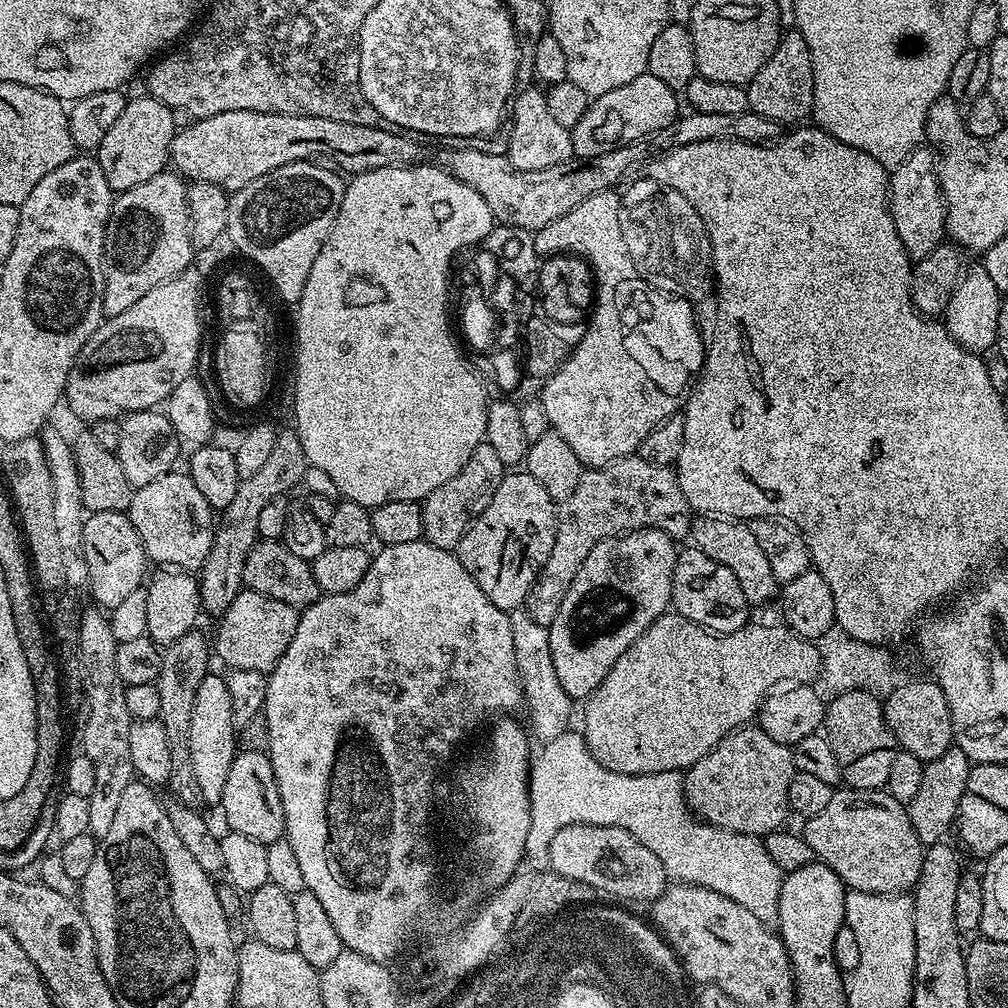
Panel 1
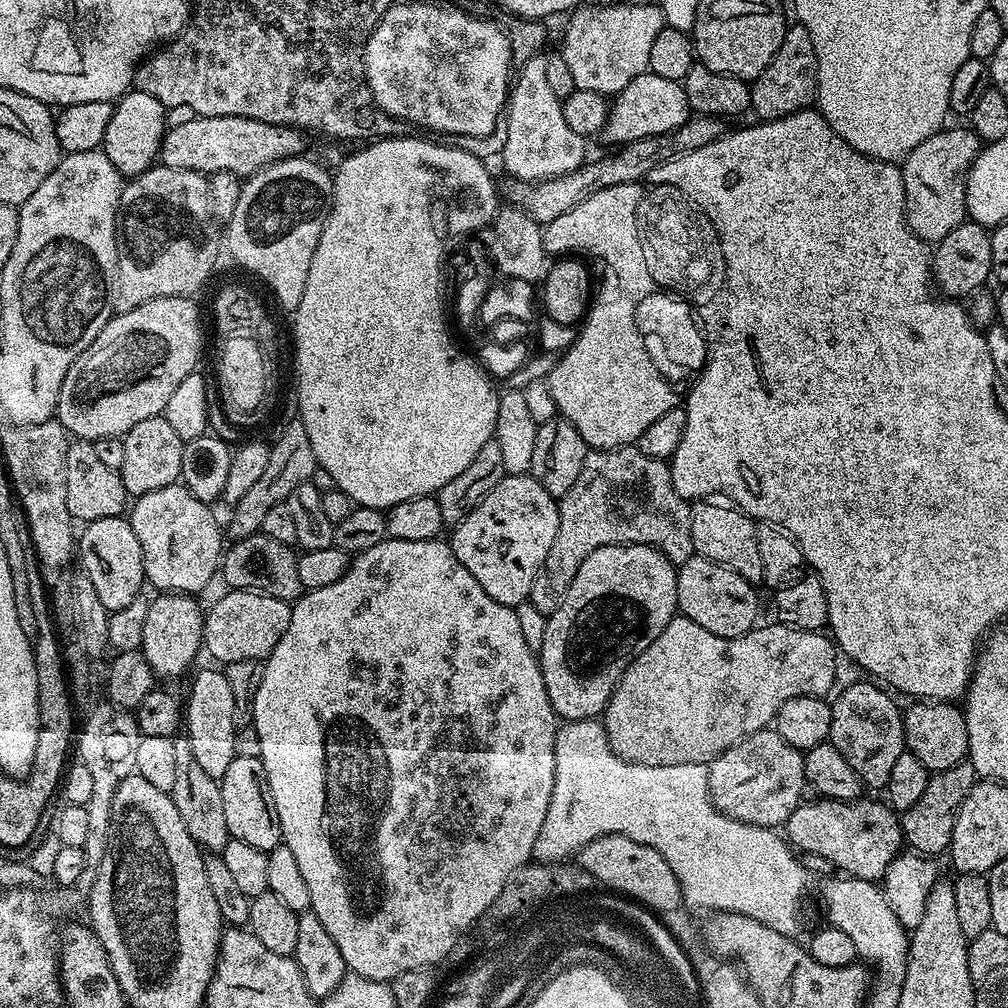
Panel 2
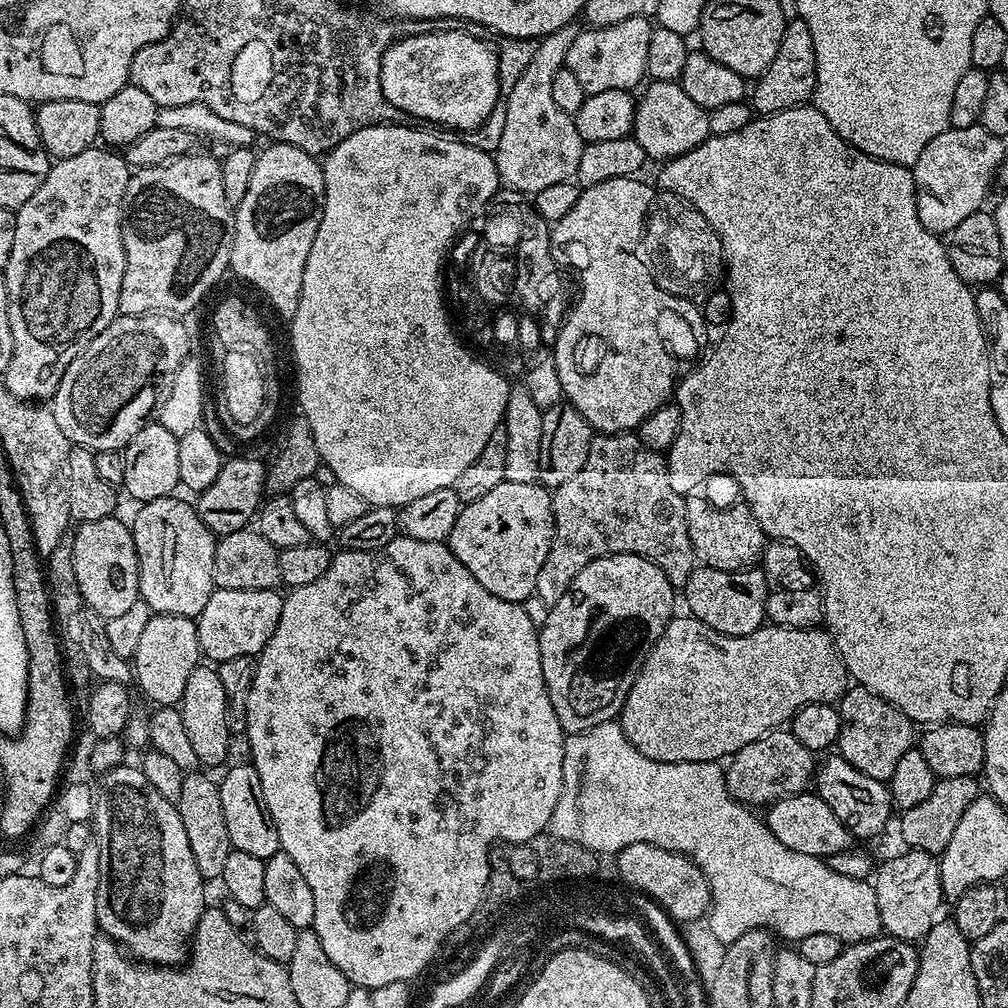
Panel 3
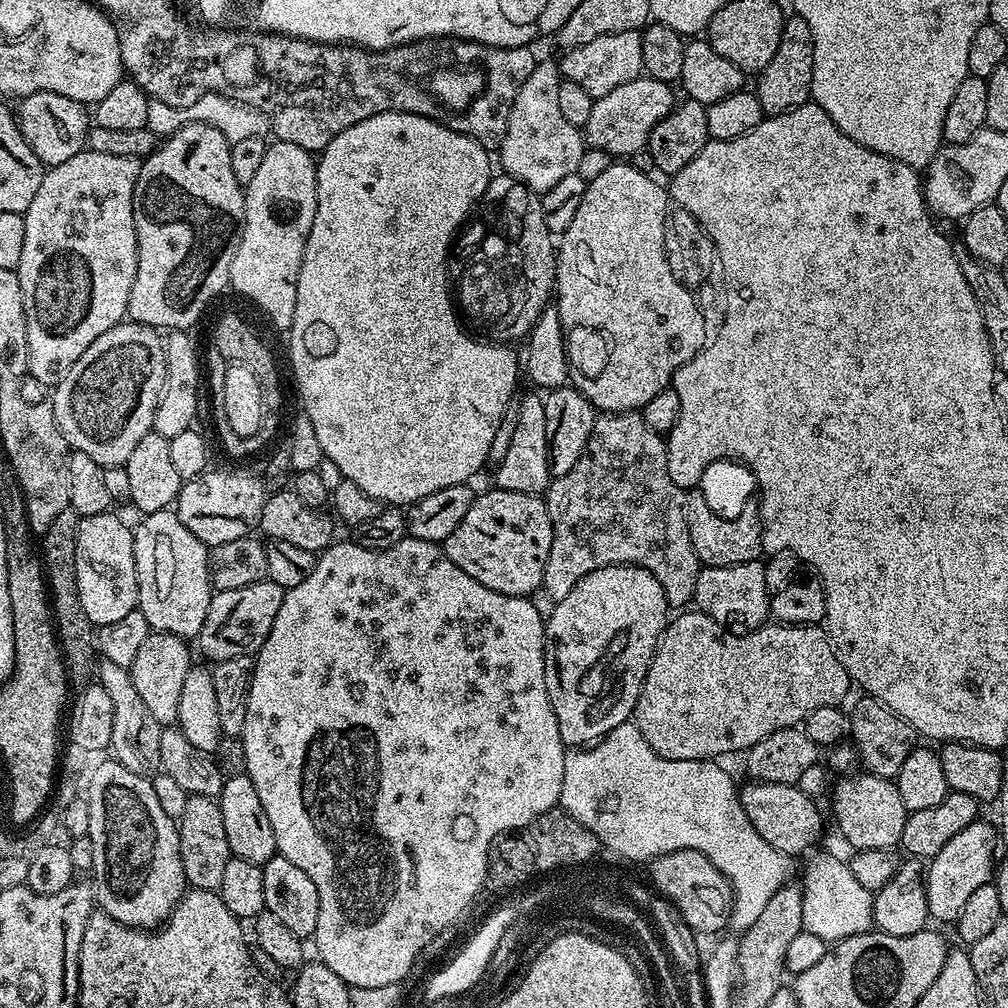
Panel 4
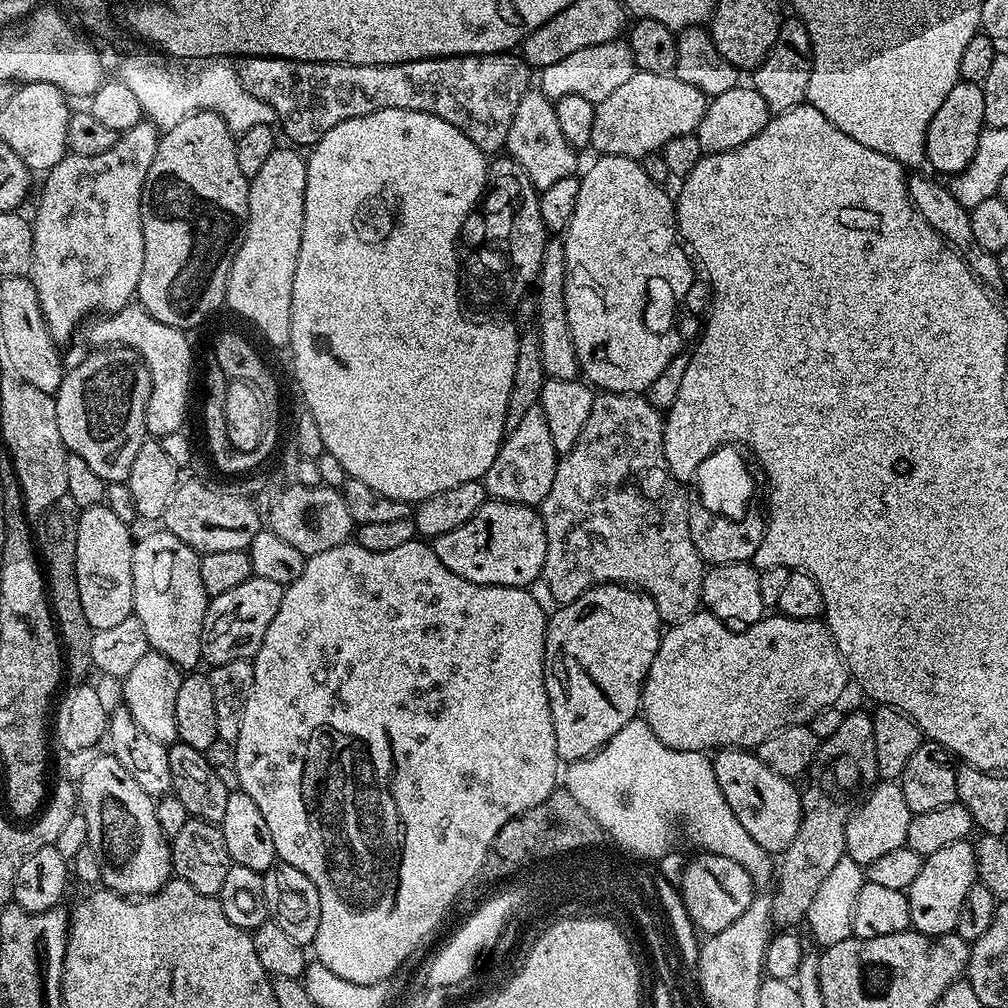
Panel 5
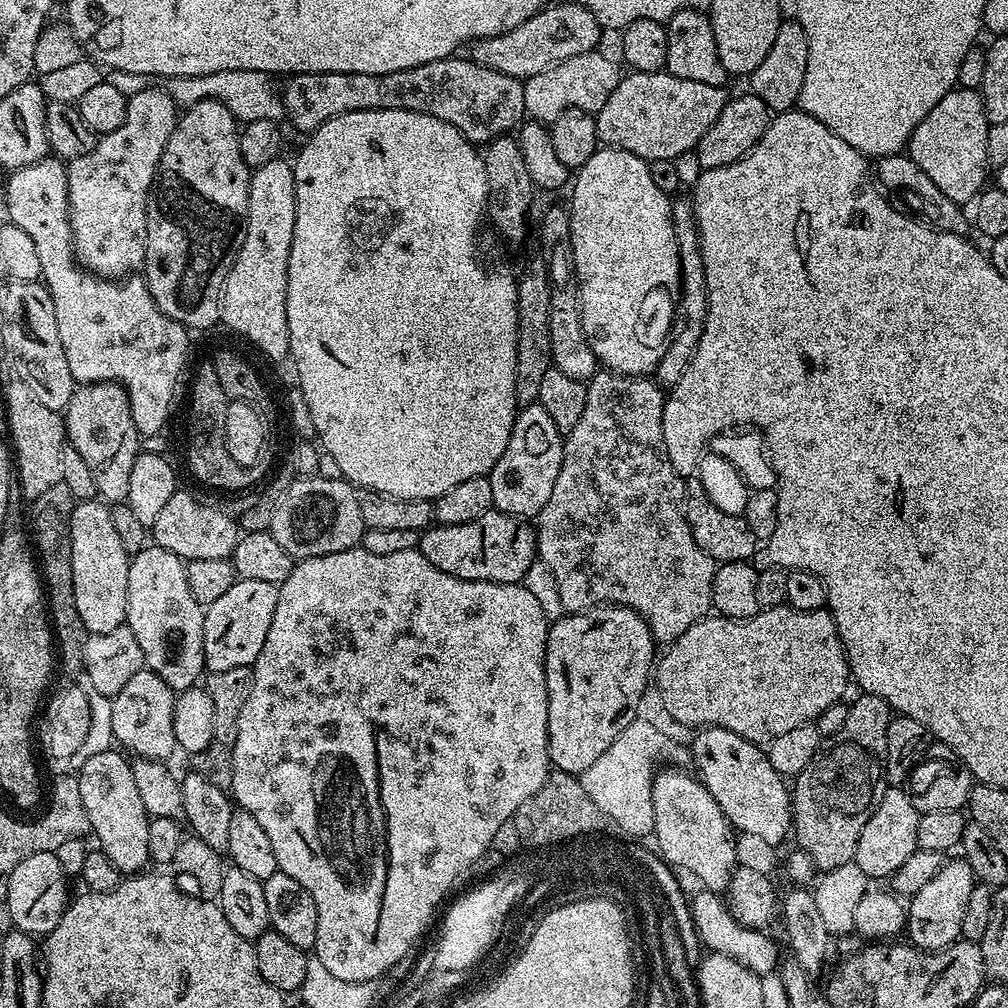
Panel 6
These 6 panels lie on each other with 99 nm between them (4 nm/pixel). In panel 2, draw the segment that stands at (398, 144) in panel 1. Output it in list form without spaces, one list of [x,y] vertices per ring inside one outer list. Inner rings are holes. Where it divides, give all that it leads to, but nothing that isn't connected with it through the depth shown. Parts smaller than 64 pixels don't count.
[[[195,116],[190,122],[182,122],[182,126],[168,128],[164,134],[164,141],[160,143],[158,160],[163,167],[181,168],[211,174],[213,172],[229,172],[241,178],[261,172],[268,164],[285,160],[291,156],[304,156],[305,133],[298,128],[287,128],[270,122],[258,122],[254,118],[241,116]]]

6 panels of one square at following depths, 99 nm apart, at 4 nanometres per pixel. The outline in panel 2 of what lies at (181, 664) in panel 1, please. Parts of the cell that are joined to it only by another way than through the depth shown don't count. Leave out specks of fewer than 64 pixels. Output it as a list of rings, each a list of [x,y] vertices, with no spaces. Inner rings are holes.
[[[180,734],[174,739],[174,786],[170,793],[174,806],[178,806],[178,814],[182,817],[182,823],[186,825],[186,830],[190,834],[193,842],[200,847],[205,853],[220,854],[223,853],[224,847],[227,846],[230,839],[226,830],[226,817],[222,807],[222,790],[220,789],[219,780],[210,778],[202,766],[194,759],[194,754],[190,750],[190,742],[187,735]]]

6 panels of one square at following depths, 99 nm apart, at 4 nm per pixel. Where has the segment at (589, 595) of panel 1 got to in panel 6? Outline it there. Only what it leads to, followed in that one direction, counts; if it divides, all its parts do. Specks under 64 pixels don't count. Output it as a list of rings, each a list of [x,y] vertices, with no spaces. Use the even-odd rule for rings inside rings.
[[[598,604],[594,608],[587,608],[584,612],[565,614],[558,620],[551,621],[546,642],[546,654],[544,655],[544,669],[546,670],[546,690],[548,691],[548,759],[551,767],[557,772],[570,772],[583,774],[587,768],[594,766],[594,761],[603,754],[610,742],[630,726],[630,722],[637,719],[640,708],[640,699],[644,691],[650,688],[650,677],[654,672],[654,657],[657,655],[658,645],[652,637],[650,626],[632,608],[626,608],[622,604]]]

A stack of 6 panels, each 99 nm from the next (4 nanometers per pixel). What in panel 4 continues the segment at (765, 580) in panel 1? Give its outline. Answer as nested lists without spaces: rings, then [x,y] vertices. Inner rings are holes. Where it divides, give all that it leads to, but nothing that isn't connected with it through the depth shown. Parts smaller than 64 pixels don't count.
[[[688,490],[684,493],[684,513],[686,530],[690,530],[690,542],[701,565],[709,568],[738,566],[742,562],[761,559],[764,552],[764,527],[759,503],[749,502],[736,518],[722,518],[710,510],[701,492]]]

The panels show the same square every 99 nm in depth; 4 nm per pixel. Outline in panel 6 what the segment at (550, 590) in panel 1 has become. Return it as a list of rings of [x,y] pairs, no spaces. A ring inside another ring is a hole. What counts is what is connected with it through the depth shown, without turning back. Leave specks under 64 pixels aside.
[[[600,370],[587,381],[587,386],[586,410],[582,410],[582,418],[578,418],[574,430],[570,430],[564,436],[564,457],[558,470],[558,479],[554,482],[554,490],[546,506],[542,506],[539,516],[534,520],[538,560],[548,567],[550,574],[554,574],[558,598],[562,598],[565,613],[584,612],[598,604],[622,604],[635,610],[648,623],[657,645],[667,646],[673,644],[679,636],[686,634],[686,630],[690,630],[690,626],[694,626],[713,611],[712,583],[718,564],[710,558],[710,554],[706,554],[706,550],[702,550],[702,546],[698,546],[698,542],[694,542],[694,534],[690,530],[688,519],[684,516],[685,477],[676,471],[666,454],[662,434],[662,414],[666,396],[660,385],[648,376],[622,376],[618,372]]]

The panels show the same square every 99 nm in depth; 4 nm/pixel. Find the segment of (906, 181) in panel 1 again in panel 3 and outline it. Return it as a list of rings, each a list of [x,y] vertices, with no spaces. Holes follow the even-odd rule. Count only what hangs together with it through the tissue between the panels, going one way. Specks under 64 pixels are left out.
[[[978,122],[965,128],[947,128],[922,154],[918,154],[918,162],[911,165],[912,177],[916,183],[916,209],[918,218],[926,230],[937,234],[951,234],[954,226],[962,222],[962,218],[970,218],[970,214],[981,211],[985,207],[984,199],[988,196],[988,183],[995,181],[998,169],[1005,163],[1005,141],[1001,137],[990,134]]]

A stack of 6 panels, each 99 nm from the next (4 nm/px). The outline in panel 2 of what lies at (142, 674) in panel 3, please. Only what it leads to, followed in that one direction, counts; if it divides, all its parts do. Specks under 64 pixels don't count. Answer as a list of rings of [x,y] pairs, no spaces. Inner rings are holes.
[[[165,592],[151,597],[146,610],[146,626],[142,630],[139,651],[144,653],[153,674],[161,681],[180,676],[192,664],[196,655],[201,655],[204,643],[205,609],[195,595],[183,592]]]

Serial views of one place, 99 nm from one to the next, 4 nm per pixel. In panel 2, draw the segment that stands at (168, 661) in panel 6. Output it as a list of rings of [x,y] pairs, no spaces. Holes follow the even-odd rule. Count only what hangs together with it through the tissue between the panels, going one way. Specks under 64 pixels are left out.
[[[180,482],[162,486],[162,490],[150,490],[150,494],[142,494],[131,501],[130,519],[142,546],[144,579],[161,593],[200,594],[212,579],[217,579],[226,551],[226,536],[221,521],[219,524],[208,508],[211,507],[194,498]]]

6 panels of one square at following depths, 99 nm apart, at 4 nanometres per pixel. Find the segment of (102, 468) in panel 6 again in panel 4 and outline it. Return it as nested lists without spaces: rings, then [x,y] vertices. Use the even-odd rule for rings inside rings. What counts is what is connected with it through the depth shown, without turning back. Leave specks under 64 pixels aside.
[[[121,322],[113,326],[110,330],[106,330],[106,334],[94,338],[94,342],[90,342],[90,346],[86,346],[86,350],[78,358],[78,362],[74,362],[66,375],[60,377],[54,388],[56,393],[50,397],[52,413],[56,419],[56,425],[58,426],[58,430],[66,438],[69,449],[81,452],[82,454],[90,454],[90,458],[94,458],[94,462],[103,469],[118,468],[127,462],[130,458],[130,453],[134,450],[134,446],[138,446],[138,442],[142,442],[142,438],[146,438],[146,434],[153,431],[152,423],[154,422],[154,414],[156,413],[156,407],[158,406],[160,395],[164,389],[164,383],[166,382],[165,343],[165,337],[161,335],[157,329],[146,326],[145,324]]]

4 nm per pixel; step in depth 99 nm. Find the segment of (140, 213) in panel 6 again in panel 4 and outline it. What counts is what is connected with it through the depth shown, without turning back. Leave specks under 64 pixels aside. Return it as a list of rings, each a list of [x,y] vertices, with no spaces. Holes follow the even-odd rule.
[[[82,151],[66,162],[53,164],[45,171],[42,186],[34,202],[22,213],[26,234],[22,241],[22,258],[15,268],[22,285],[22,302],[26,306],[26,342],[28,372],[36,380],[55,385],[70,366],[106,330],[121,323],[128,315],[130,290],[138,266],[138,246],[134,230],[134,186],[141,161],[135,156],[118,158],[118,154]]]

